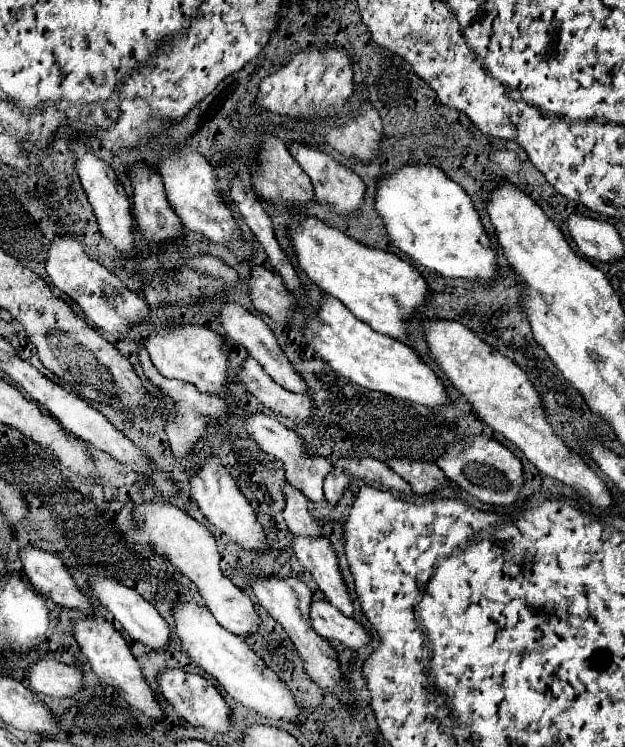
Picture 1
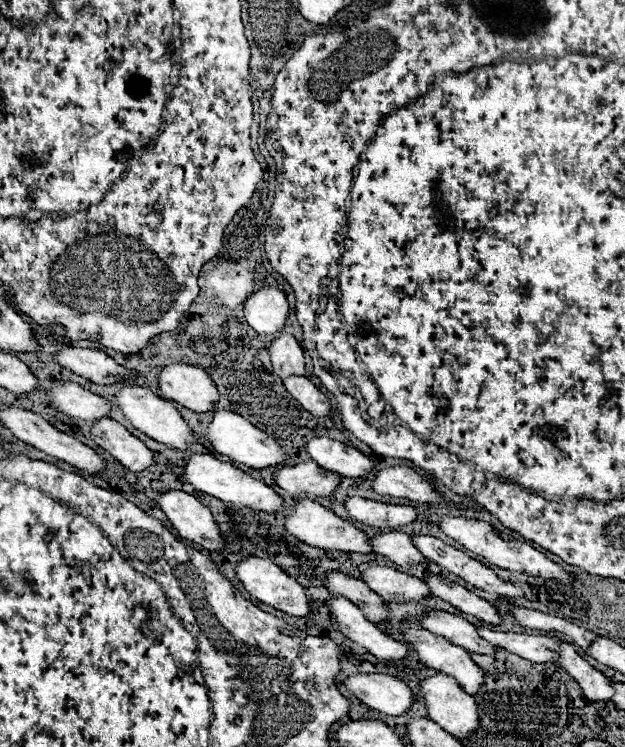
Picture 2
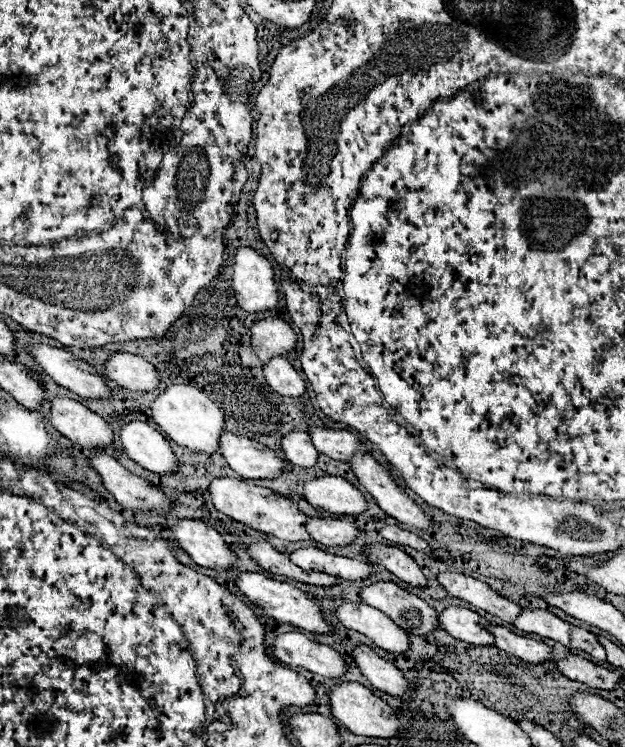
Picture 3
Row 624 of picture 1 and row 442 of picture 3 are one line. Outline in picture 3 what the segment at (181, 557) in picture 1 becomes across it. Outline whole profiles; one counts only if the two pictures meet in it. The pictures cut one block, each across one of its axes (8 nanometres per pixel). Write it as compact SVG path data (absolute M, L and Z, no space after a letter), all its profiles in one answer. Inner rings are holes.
M224 432L218 450L230 468L250 480L276 480L288 470L288 462L264 444L246 436Z

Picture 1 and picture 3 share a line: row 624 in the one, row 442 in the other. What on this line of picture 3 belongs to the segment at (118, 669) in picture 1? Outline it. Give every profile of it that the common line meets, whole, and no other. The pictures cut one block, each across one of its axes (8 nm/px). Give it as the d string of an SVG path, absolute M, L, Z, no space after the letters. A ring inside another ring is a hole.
M70 398L50 400L50 422L62 436L70 438L80 448L104 450L114 442L110 424L84 404Z

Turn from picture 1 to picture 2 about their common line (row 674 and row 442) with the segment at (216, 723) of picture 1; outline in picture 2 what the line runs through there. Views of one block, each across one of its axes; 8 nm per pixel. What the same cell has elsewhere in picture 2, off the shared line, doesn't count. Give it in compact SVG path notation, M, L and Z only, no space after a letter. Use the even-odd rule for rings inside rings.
M128 386L128 388L122 388L122 392L118 392L114 398L116 398L118 406L122 408L124 416L134 424L134 428L138 428L146 436L154 438L156 442L166 444L168 448L176 448L176 450L190 450L194 444L200 442L200 434L188 426L188 422L180 416L180 412L174 408L174 404L158 398L150 390L140 388L140 386L132 386L132 388Z

